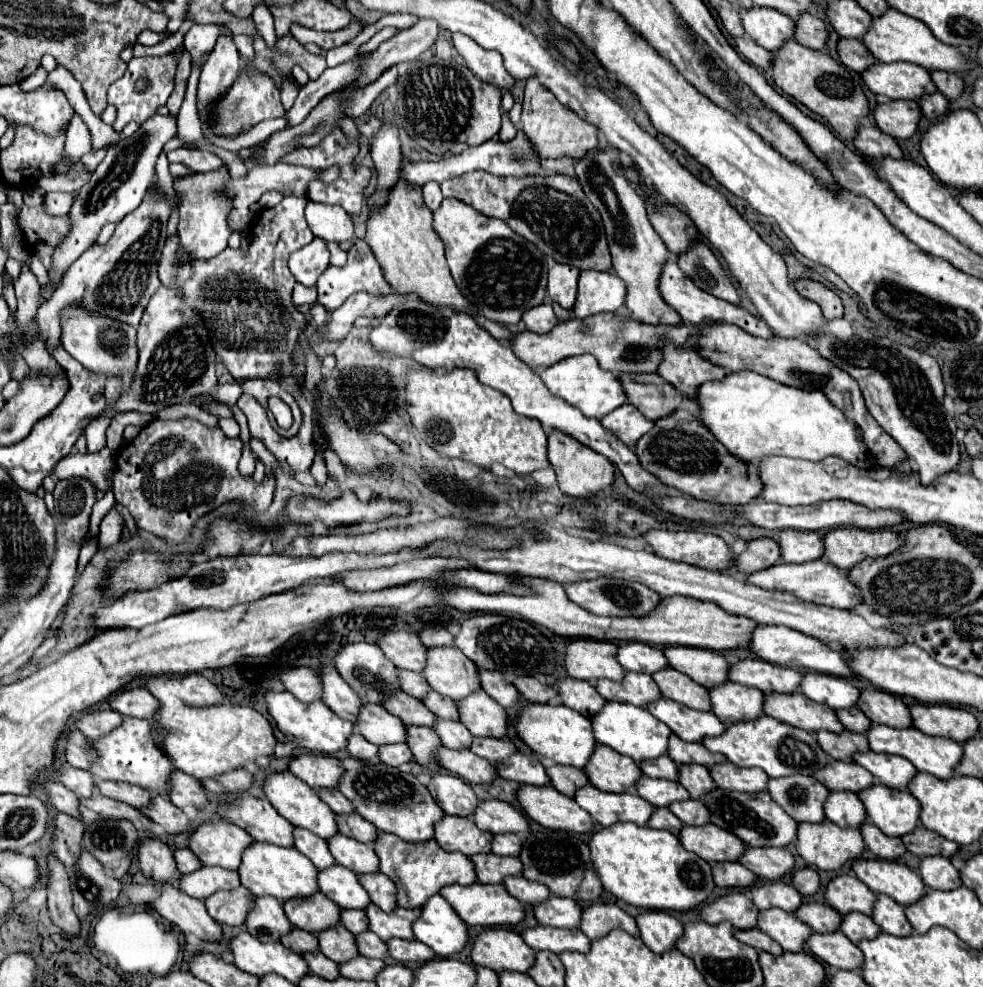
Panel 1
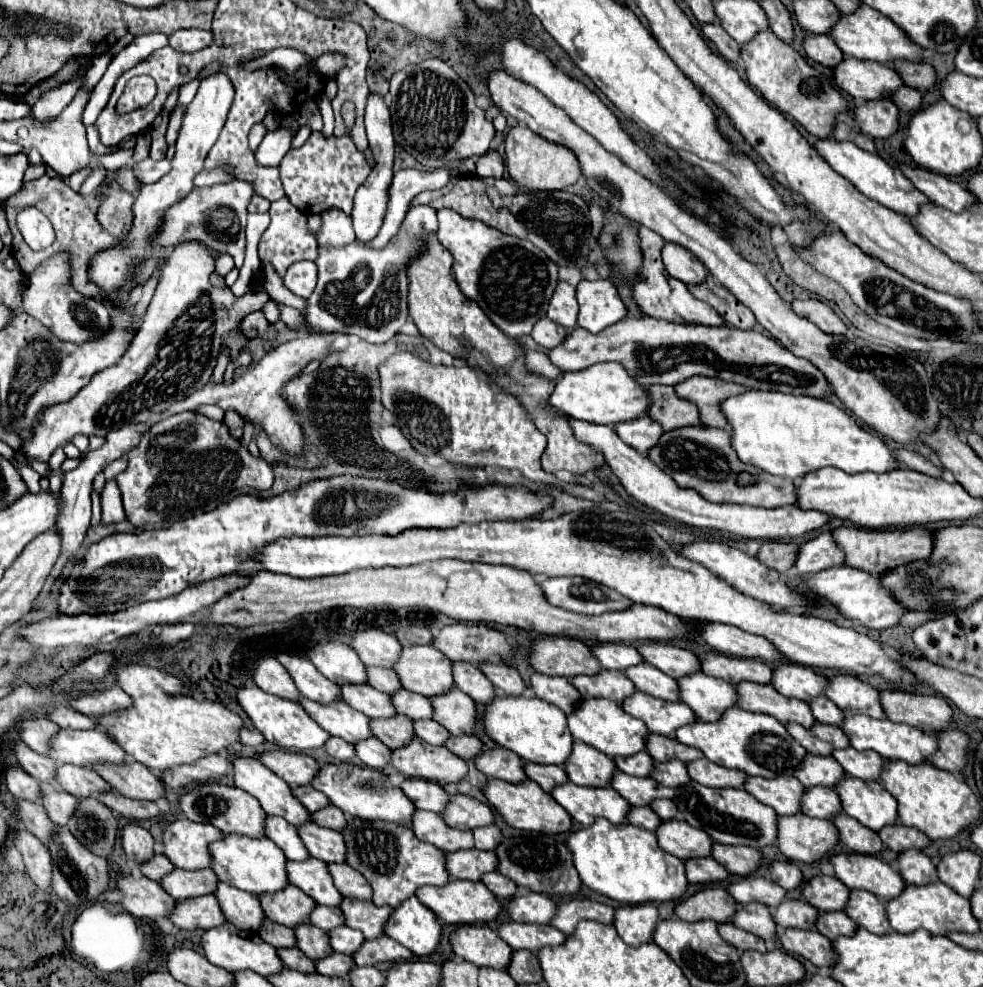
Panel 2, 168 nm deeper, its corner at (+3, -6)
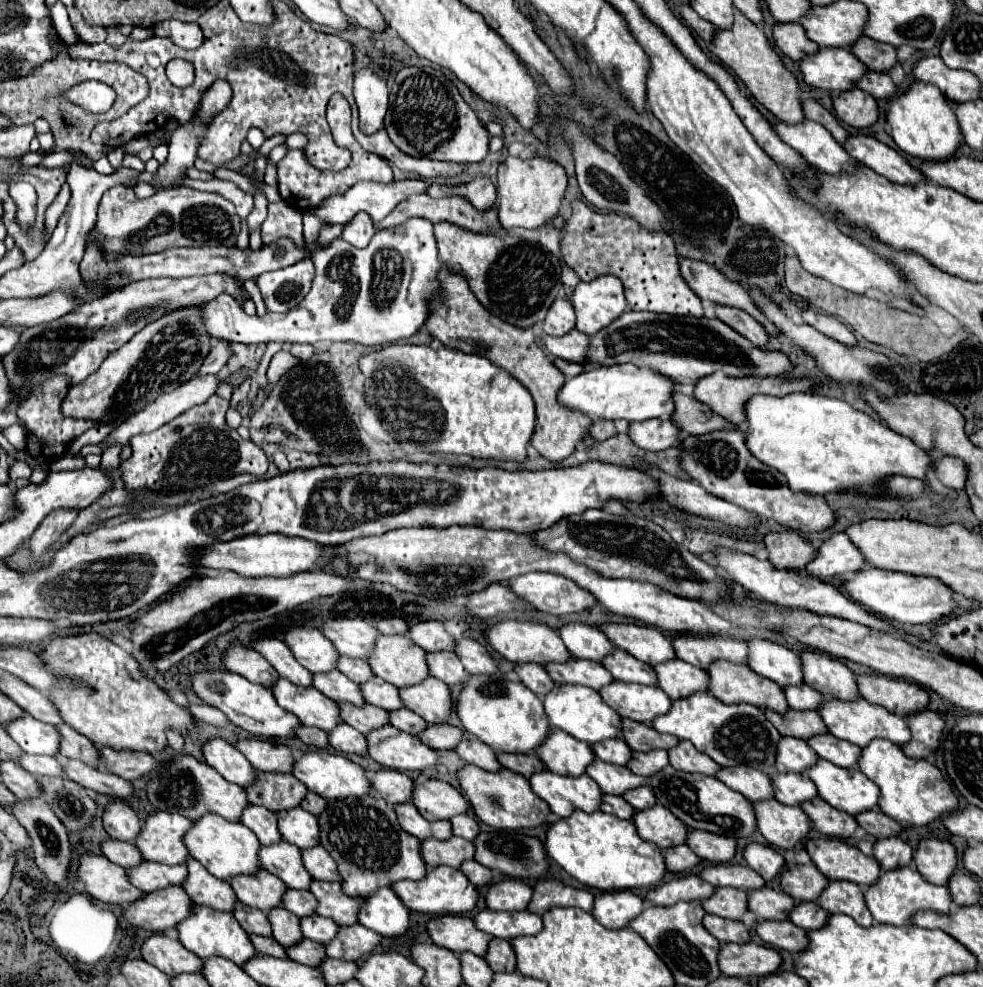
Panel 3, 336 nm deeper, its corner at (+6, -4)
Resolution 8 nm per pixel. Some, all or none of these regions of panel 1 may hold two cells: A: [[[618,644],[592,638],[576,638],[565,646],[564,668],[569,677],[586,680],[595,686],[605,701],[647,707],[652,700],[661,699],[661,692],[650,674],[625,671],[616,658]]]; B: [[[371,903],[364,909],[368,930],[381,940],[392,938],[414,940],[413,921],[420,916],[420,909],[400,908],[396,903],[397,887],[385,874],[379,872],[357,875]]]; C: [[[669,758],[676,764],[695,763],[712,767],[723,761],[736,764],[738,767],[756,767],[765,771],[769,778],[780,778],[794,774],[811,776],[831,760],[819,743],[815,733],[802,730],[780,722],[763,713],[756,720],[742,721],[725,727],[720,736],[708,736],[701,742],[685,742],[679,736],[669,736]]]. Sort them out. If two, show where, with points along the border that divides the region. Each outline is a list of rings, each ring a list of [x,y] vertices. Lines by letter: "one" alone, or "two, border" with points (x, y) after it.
A: two, border (626, 671), (619, 681), (601, 677), (592, 683)
B: two, border (371, 903), (385, 911), (395, 906), (397, 907)
C: two, border (699, 742), (710, 751), (721, 754), (726, 760)

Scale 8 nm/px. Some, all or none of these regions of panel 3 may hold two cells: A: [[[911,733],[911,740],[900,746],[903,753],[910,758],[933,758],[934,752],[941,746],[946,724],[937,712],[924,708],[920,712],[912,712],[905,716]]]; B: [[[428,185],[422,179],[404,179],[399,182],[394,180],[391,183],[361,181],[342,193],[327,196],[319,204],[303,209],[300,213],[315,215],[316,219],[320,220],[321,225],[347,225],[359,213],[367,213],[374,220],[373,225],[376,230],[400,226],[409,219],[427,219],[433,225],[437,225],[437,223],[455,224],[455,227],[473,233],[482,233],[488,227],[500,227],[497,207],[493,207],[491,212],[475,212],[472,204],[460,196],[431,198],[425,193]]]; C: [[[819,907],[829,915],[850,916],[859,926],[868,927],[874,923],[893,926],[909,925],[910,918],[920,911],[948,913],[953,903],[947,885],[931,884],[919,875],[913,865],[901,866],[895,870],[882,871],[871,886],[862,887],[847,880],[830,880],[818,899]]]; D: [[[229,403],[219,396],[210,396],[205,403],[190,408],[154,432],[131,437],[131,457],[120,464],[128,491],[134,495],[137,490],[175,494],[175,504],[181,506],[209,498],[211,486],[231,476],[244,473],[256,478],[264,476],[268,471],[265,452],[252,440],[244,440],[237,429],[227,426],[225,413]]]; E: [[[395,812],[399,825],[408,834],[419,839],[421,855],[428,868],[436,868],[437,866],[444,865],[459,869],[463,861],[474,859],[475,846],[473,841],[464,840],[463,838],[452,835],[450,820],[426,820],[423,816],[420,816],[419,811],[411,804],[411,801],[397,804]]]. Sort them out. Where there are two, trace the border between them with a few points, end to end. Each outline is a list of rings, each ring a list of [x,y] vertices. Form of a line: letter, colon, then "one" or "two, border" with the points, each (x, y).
A: one
B: two, border (424, 193), (409, 195), (383, 219), (373, 221)
C: two, border (863, 888), (863, 902), (872, 915), (874, 922)
D: one
E: two, border (451, 835), (446, 839), (427, 837), (420, 841)

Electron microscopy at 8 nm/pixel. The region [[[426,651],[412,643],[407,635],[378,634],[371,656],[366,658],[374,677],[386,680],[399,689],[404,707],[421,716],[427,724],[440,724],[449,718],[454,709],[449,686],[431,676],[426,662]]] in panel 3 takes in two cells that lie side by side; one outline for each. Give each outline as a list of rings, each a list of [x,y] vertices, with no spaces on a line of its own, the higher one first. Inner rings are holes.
[[[378,634],[375,639],[371,656],[366,658],[374,677],[386,680],[397,688],[415,686],[426,680],[430,673],[427,668],[426,651],[417,644],[412,643],[407,635]]]
[[[431,675],[413,687],[398,689],[404,707],[415,715],[421,716],[427,724],[440,724],[447,721],[450,712],[454,709],[449,686]]]

